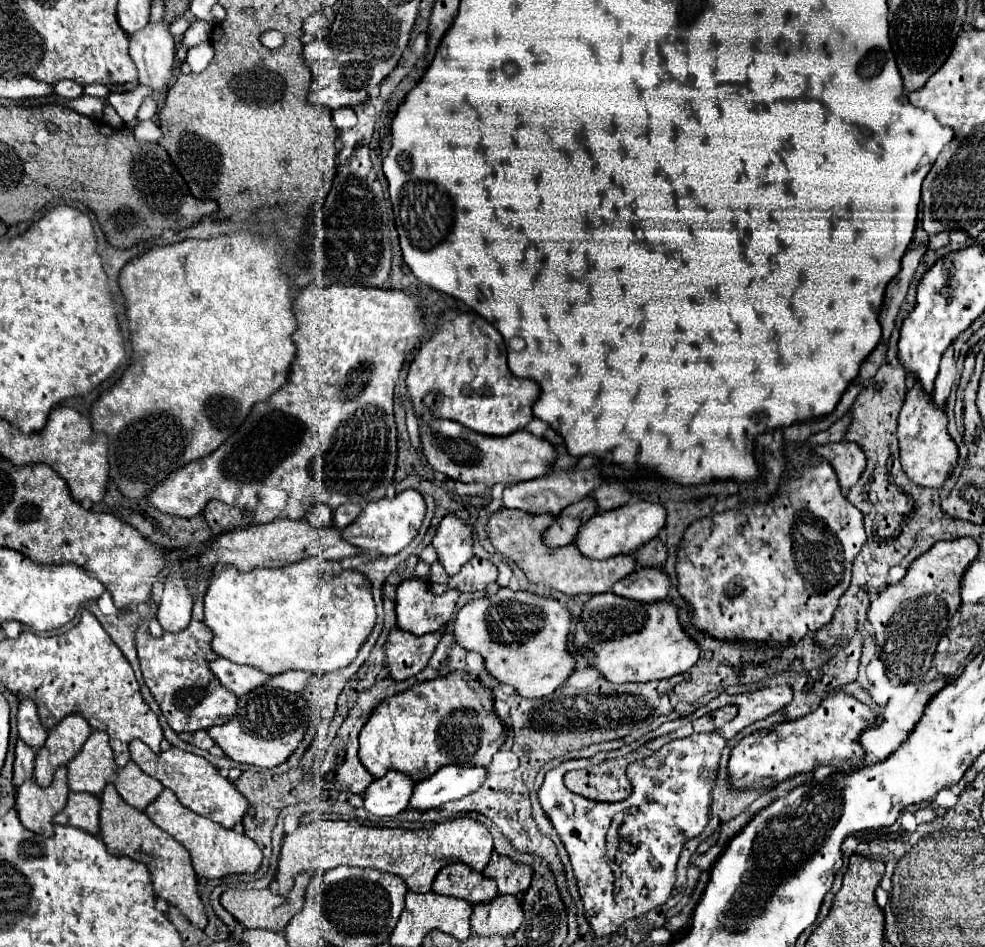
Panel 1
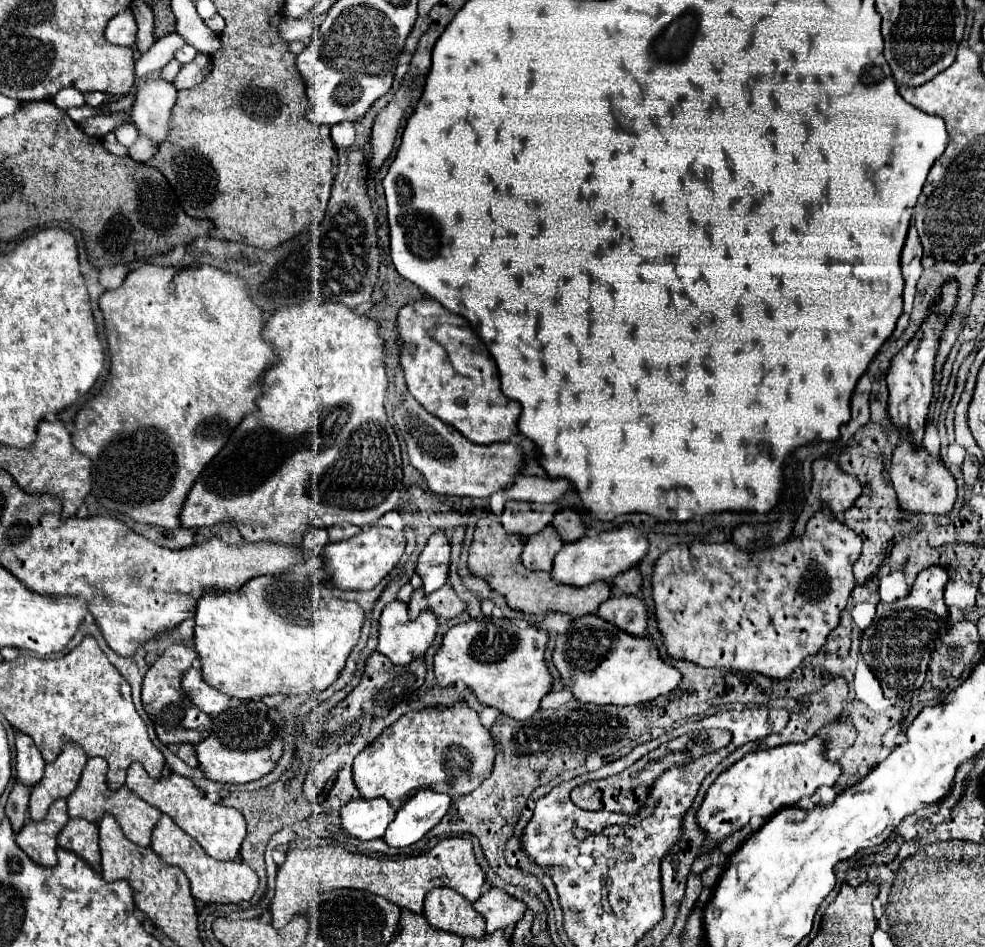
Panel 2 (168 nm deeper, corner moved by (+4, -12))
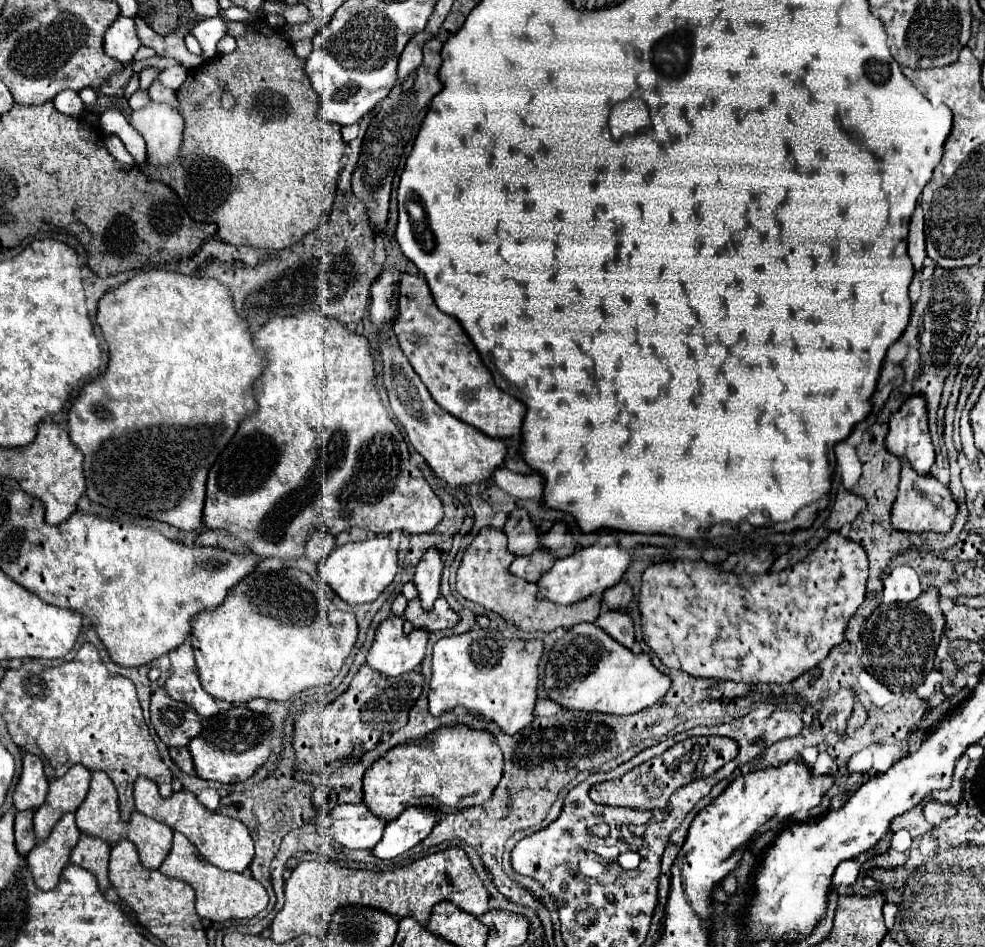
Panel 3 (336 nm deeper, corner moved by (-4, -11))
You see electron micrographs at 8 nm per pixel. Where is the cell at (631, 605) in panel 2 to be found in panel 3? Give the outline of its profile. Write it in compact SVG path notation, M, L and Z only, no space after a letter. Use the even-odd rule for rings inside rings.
M604 610L598 620L596 626L602 628L604 632L608 632L608 636L612 636L618 644L632 648L634 644L634 628L632 628L632 620L628 614L620 614L616 610Z

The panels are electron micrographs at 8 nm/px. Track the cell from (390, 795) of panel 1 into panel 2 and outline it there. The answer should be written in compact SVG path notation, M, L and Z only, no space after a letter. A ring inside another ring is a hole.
M374 797L372 801L356 799L340 811L342 827L358 839L382 837L394 815L396 809L392 809L392 805L388 805L382 797Z

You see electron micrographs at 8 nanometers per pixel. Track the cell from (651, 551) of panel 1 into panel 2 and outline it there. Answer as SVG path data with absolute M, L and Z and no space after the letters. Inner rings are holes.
M632 567L632 569L616 575L612 579L612 587L614 587L614 593L620 593L620 595L636 595L636 593L640 593L640 589L642 589L640 569Z

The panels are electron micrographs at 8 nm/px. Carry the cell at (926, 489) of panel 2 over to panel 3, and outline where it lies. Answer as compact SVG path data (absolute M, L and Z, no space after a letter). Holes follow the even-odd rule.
M902 464L902 476L898 486L898 496L892 506L892 528L900 532L936 532L946 534L952 528L958 506L948 490L948 486L940 484L932 476L916 474L910 464Z

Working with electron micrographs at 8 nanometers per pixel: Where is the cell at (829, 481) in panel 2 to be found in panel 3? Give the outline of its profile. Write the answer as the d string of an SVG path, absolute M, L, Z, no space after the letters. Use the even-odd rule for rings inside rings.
M838 492L836 500L832 504L832 512L826 524L826 534L830 532L838 532L844 524L850 524L852 520L856 520L856 516L860 514L860 510L864 508L864 500L854 496L852 492Z

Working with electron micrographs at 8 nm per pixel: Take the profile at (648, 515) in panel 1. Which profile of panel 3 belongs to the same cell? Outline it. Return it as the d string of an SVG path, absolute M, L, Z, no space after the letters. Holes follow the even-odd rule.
M594 544L590 548L584 548L578 554L556 560L554 566L548 572L544 572L544 576L536 582L538 588L540 588L538 598L550 600L554 604L568 606L568 604L576 604L580 600L586 600L588 596L598 596L604 590L608 590L608 588L612 588L614 584L620 582L620 578L626 572L630 560L632 560L630 554L626 550L622 550L618 544L608 546L608 548Z

